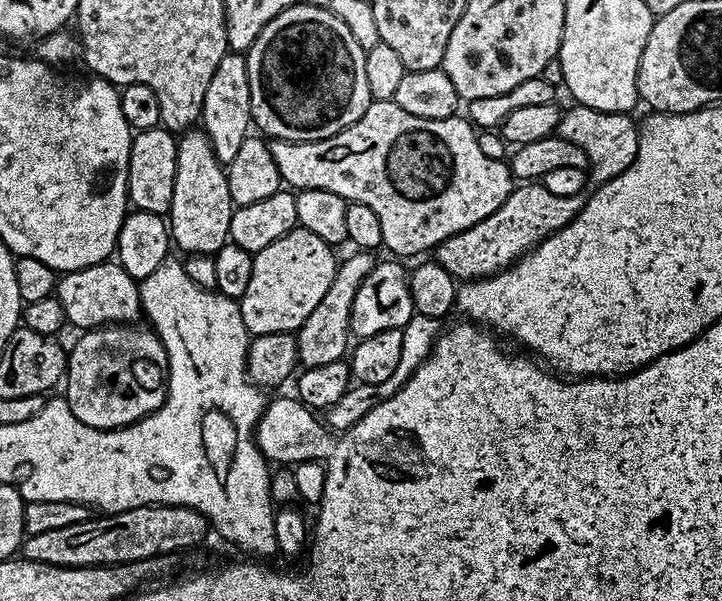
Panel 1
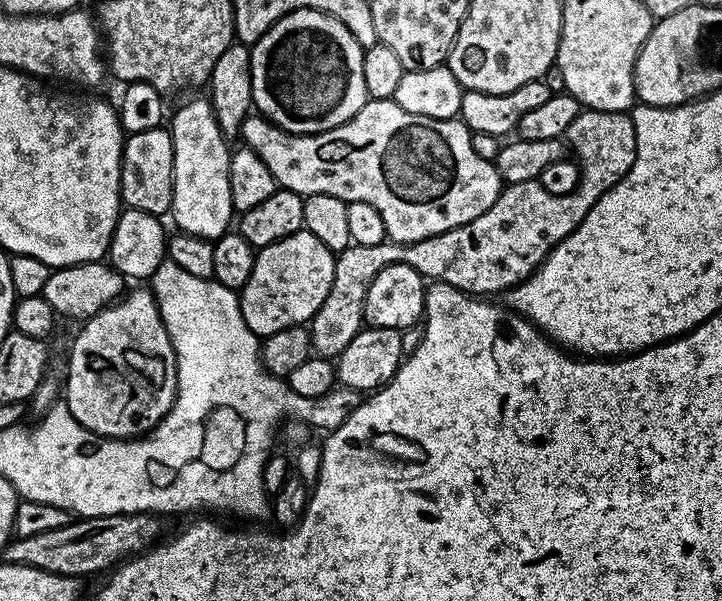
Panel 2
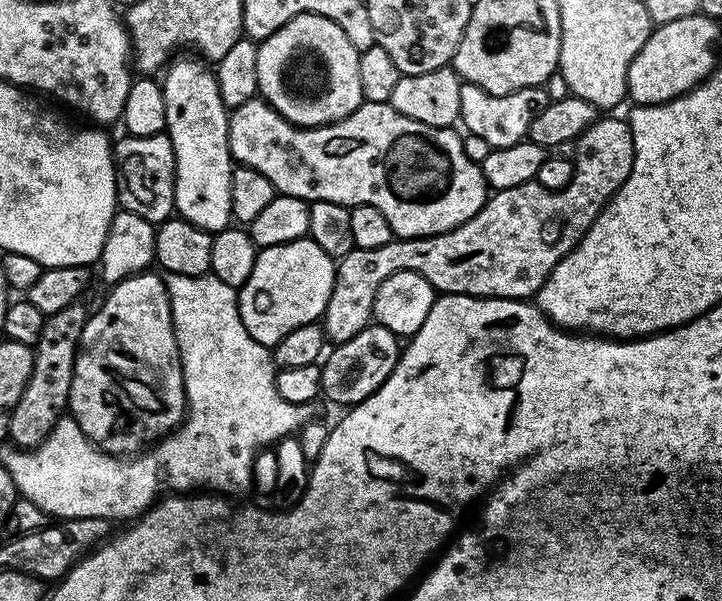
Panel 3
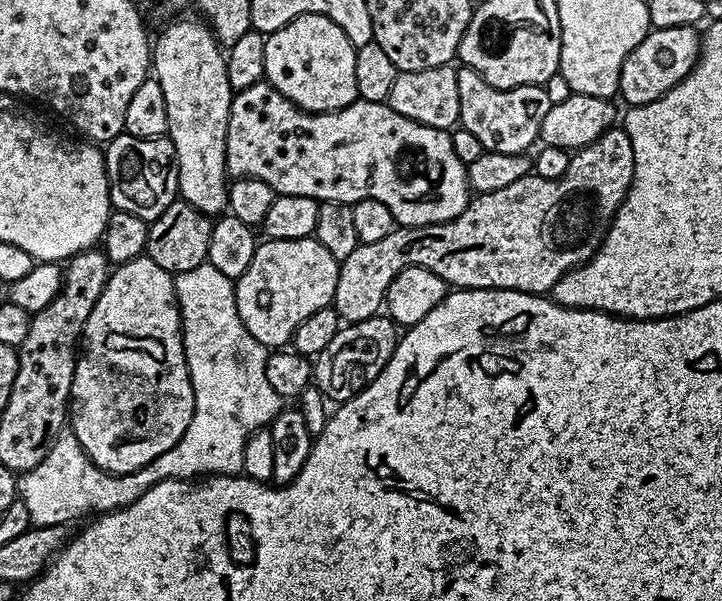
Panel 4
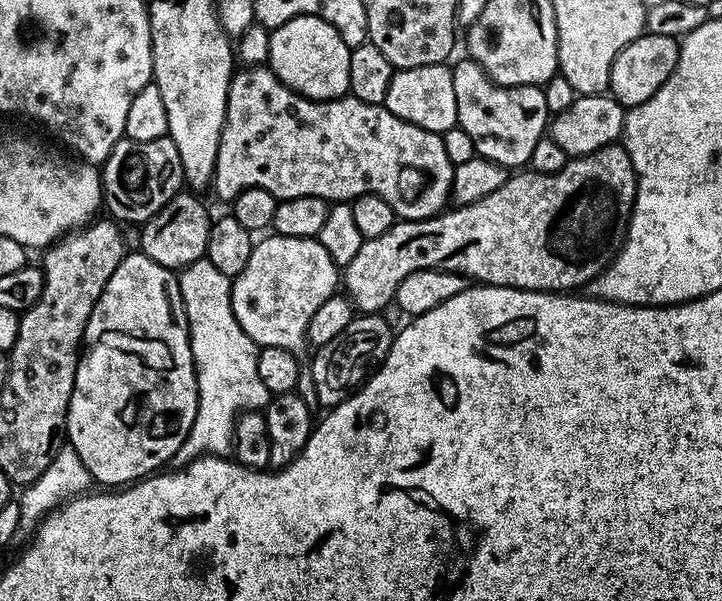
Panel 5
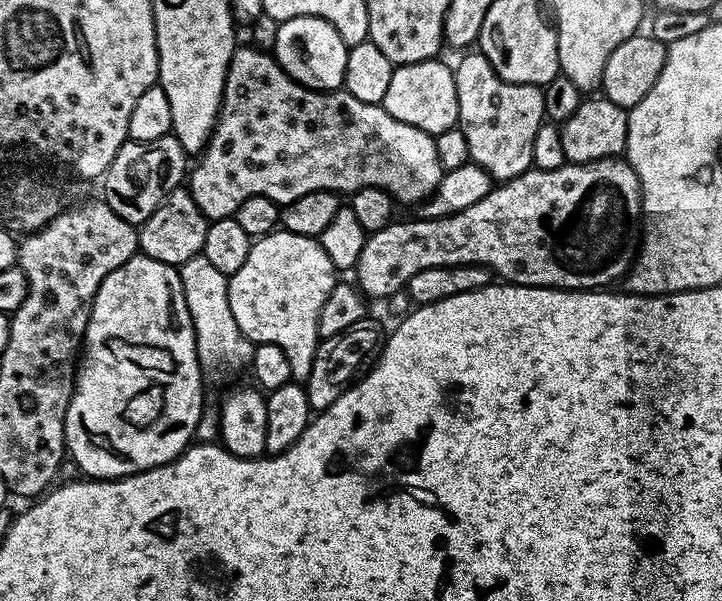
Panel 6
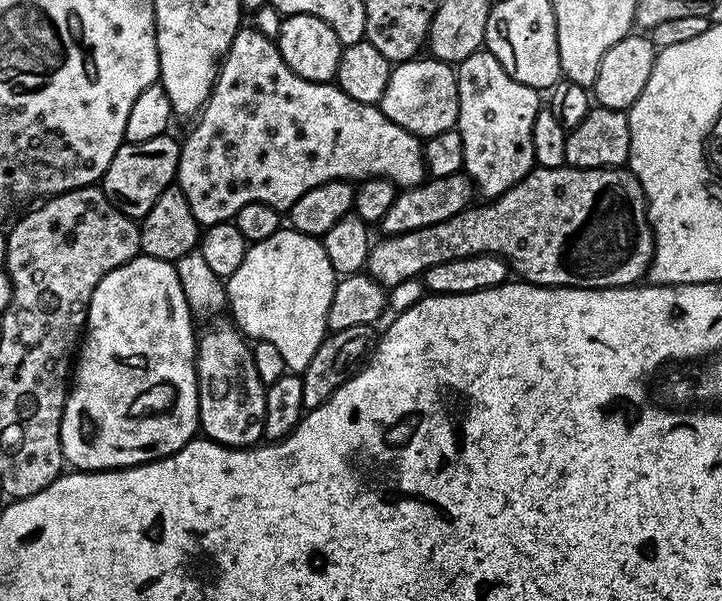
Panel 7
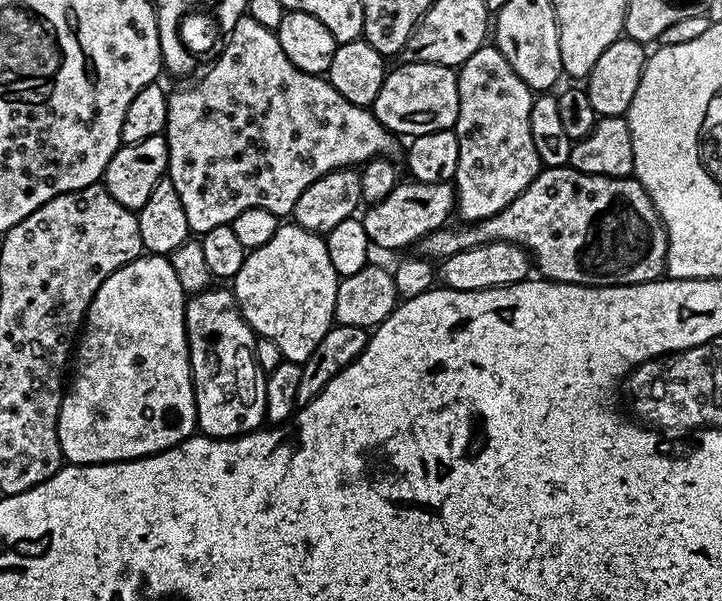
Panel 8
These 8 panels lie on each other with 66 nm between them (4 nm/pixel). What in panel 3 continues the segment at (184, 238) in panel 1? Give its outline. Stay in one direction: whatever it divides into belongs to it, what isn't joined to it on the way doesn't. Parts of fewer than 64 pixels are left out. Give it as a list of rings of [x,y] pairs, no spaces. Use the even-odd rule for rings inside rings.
[[[173,59],[162,79],[166,98],[166,133],[173,143],[176,159],[174,208],[179,219],[215,234],[229,227],[232,220],[230,178],[234,161],[228,141],[230,110],[222,102],[215,71],[203,59],[192,59],[196,60]]]

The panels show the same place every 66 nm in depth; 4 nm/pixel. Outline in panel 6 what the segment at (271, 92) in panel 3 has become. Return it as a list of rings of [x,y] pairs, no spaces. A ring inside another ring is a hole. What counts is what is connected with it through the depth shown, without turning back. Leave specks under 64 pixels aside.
[[[299,16],[298,18],[281,20],[274,29],[275,44],[274,55],[276,61],[282,66],[285,74],[294,82],[302,85],[303,88],[313,88],[315,92],[335,92],[343,85],[349,45],[342,42],[338,30],[334,30],[334,26],[330,26],[330,22],[313,16]]]

